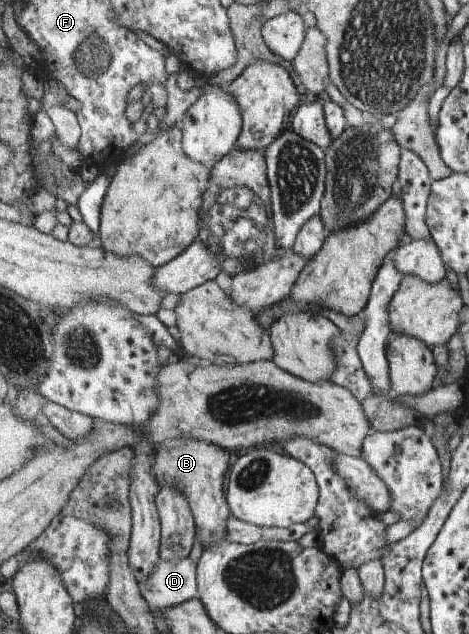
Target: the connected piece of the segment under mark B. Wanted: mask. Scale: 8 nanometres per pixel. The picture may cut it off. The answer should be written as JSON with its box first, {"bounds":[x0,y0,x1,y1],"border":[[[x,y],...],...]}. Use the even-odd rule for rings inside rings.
{"bounds":[154,440,231,550],"border":[[[167,440],[154,452],[156,481],[164,485],[176,485],[187,497],[197,524],[197,536],[206,550],[213,542],[226,539],[231,508],[224,494],[224,478],[230,468],[230,452],[204,441]]]}

